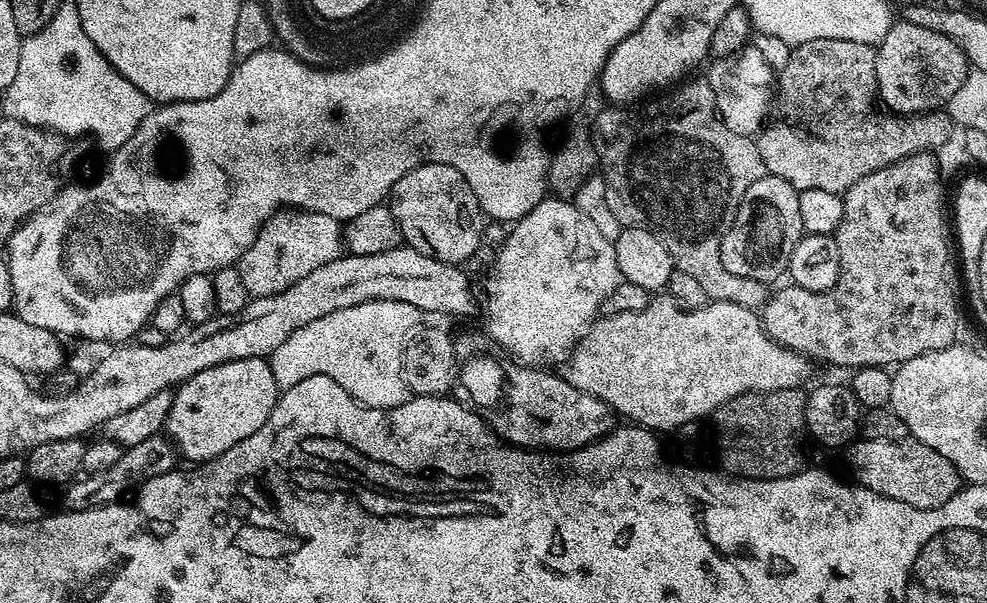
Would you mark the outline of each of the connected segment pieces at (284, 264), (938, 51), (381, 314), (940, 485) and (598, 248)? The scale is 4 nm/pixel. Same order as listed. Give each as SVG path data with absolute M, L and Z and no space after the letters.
M281 210L256 233L250 250L238 267L249 297L270 296L286 290L299 276L319 264L335 260L342 252L341 221L307 210Z
M893 23L884 41L876 48L878 96L883 107L896 114L928 114L943 109L954 90L966 82L969 71L964 51L946 38L946 34L926 30L926 26Z
M371 300L368 303L359 303L358 306L347 307L346 310L323 315L322 318L292 332L291 336L278 346L278 350L272 353L269 364L276 385L284 391L310 377L326 376L336 381L334 370L338 370L336 366L346 360L346 356L340 354L340 346L342 352L344 346L380 346L380 340L396 340L396 336L402 336L403 342L407 343L410 335L421 325L423 318L423 313L416 306L393 300Z
M874 438L857 439L847 445L848 468L852 471L851 479L863 488L874 490L886 498L906 502L915 508L937 508L942 506L962 487L960 471L950 462L926 444L914 439L883 440Z
M568 198L540 200L511 228L512 233L497 250L496 261L484 280L488 301L482 304L482 328L493 345L503 349L513 361L529 366L556 366L552 364L567 361L572 355L576 341L597 319L606 297L621 283L614 243L604 238L598 226Z

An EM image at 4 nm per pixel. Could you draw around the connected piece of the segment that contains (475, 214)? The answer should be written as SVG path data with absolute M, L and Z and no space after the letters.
M420 164L398 178L390 193L390 209L401 241L407 247L418 250L418 254L460 266L480 248L486 217L480 211L474 190L470 190L466 178L454 170L454 166Z

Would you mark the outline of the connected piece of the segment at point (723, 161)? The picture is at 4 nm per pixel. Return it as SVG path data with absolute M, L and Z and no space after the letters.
M707 79L691 80L635 106L601 107L590 131L604 181L606 204L621 229L650 230L650 234L666 246L674 267L691 274L702 285L702 290L706 290L709 301L734 302L760 310L768 303L769 285L763 280L730 274L726 266L722 266L720 238L726 227L726 217L735 209L746 186L765 175L762 154L751 135L734 134L726 128L718 111L717 89L709 85Z

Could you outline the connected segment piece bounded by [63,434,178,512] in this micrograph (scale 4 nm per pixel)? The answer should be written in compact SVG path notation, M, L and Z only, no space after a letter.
M157 434L146 438L146 442L124 449L122 458L118 458L114 466L109 466L107 470L89 472L83 478L71 481L63 489L63 492L65 491L63 507L70 512L81 512L91 508L101 508L107 504L115 504L123 497L120 496L123 492L131 493L144 481L173 471L177 467L176 460L178 461L177 453L173 451L169 441L163 435Z

